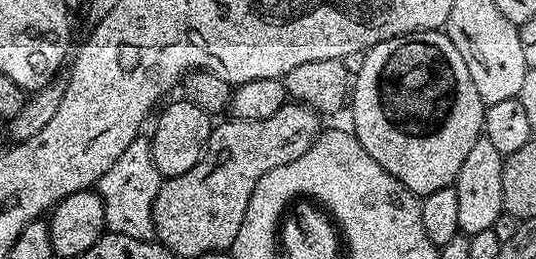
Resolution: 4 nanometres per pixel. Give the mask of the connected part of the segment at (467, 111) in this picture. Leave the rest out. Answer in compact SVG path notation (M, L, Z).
M429 29L376 43L365 55L364 67L352 77L354 136L388 175L404 183L404 187L417 193L419 198L451 188L468 151L472 151L472 146L483 136L486 123L486 106L476 92L476 83L472 83L472 75L468 75L460 51L456 51L456 43L452 43L442 29Z

